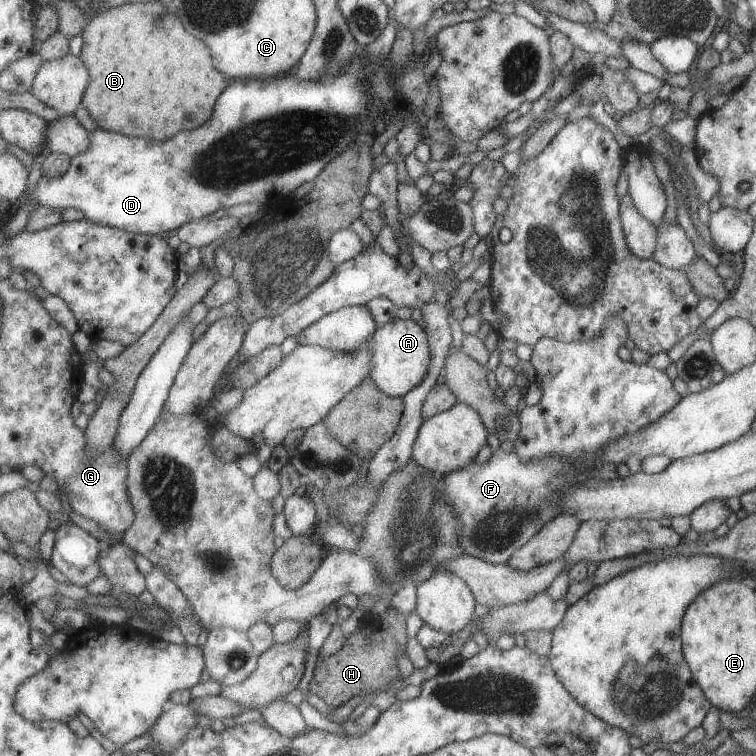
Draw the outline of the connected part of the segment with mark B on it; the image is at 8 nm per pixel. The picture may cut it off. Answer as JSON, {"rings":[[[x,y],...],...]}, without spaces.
{"rings":[[[154,1],[114,7],[96,16],[86,27],[85,47],[81,57],[89,66],[93,79],[83,102],[107,131],[168,140],[176,136],[178,130],[182,132],[200,128],[210,120],[210,116],[214,116],[218,99],[232,82],[226,73],[214,66],[210,46],[192,36],[184,28],[182,20],[172,14],[174,5],[169,10],[164,5],[161,1]]]}

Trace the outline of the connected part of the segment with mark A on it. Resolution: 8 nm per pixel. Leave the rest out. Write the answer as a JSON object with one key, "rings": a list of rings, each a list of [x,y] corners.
{"rings":[[[397,319],[380,326],[372,337],[373,377],[380,388],[393,397],[405,397],[414,391],[430,374],[433,367],[433,348],[429,329],[412,319]]]}

